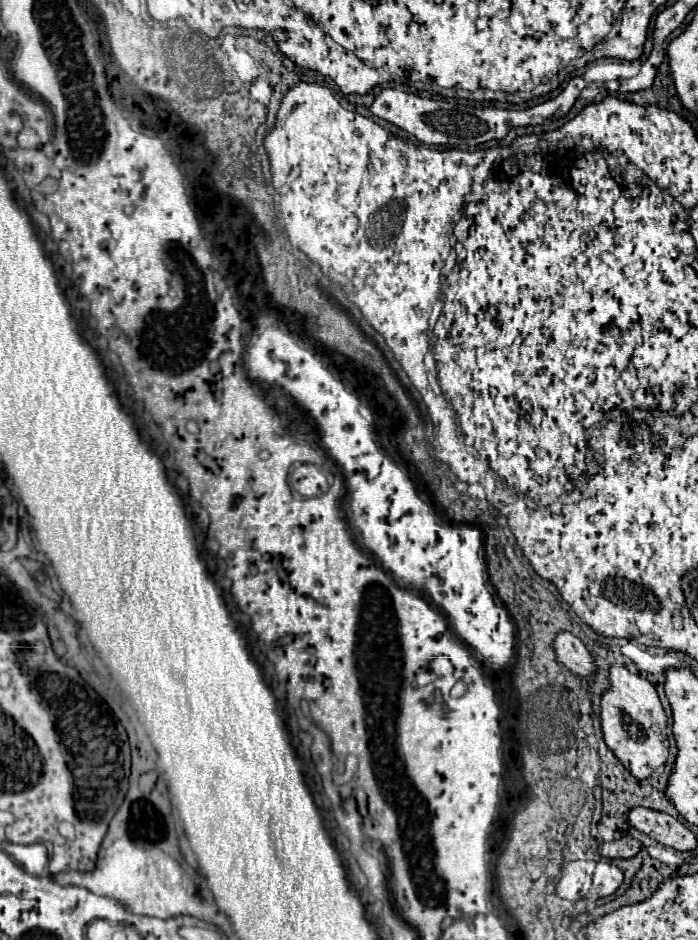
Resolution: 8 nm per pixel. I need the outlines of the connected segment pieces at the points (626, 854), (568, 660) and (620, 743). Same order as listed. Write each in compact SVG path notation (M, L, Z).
M623 836L613 842L603 842L599 846L599 854L603 858L633 858L639 850L641 850L641 844L631 836Z
M559 632L553 640L553 648L557 654L557 660L573 674L577 676L589 676L597 670L593 656L587 652L585 644L573 636L571 632Z
M613 664L609 668L609 688L601 694L601 728L607 748L621 760L621 764L635 776L635 778L647 778L655 768L661 768L667 760L669 752L669 740L667 740L667 716L661 706L661 700L657 696L655 686L637 676L631 674L623 664Z

